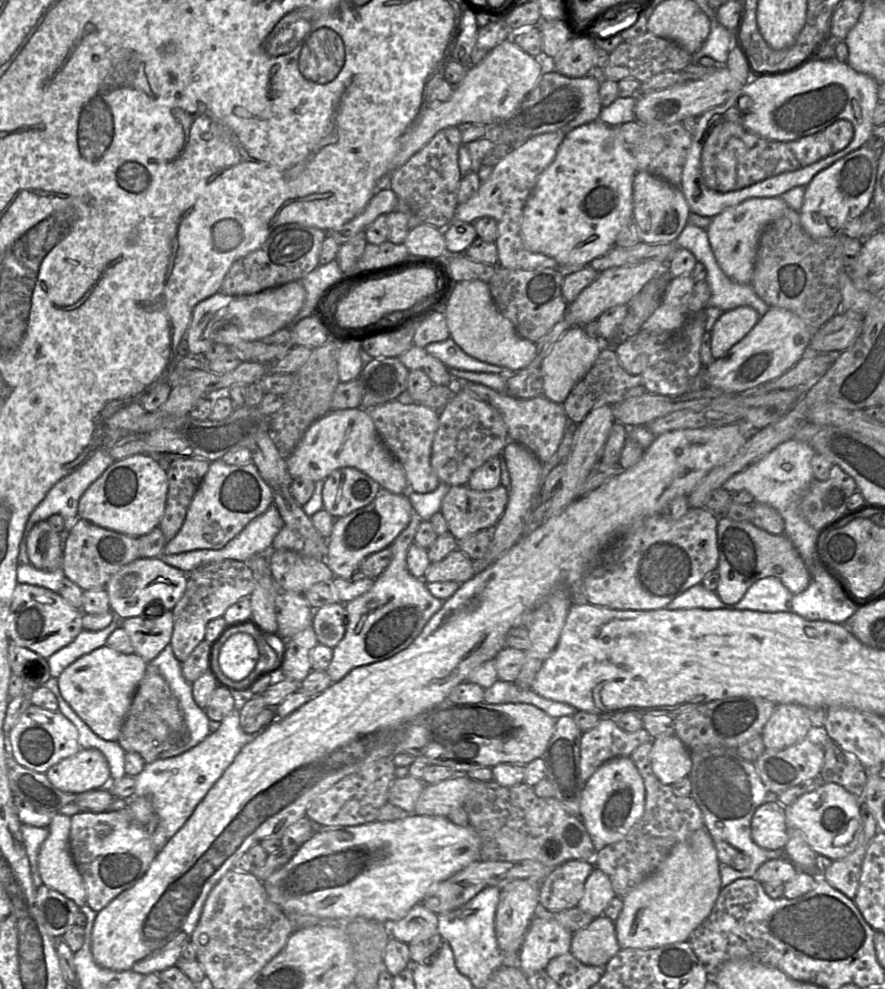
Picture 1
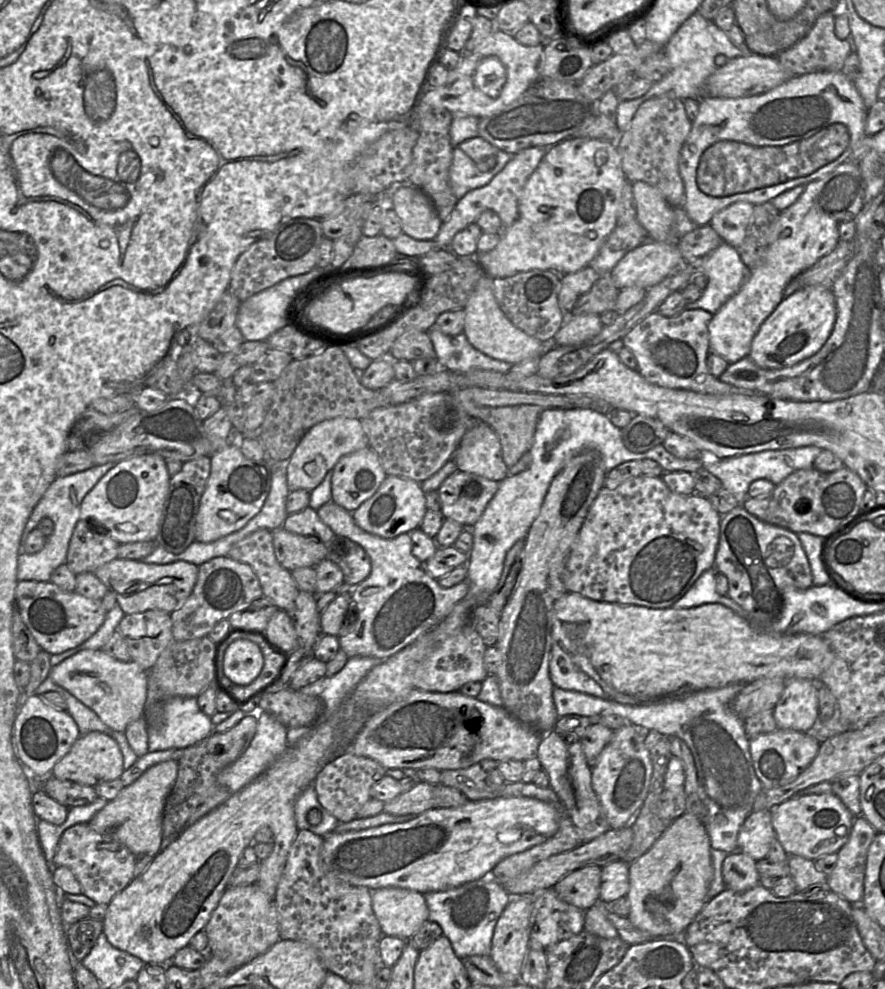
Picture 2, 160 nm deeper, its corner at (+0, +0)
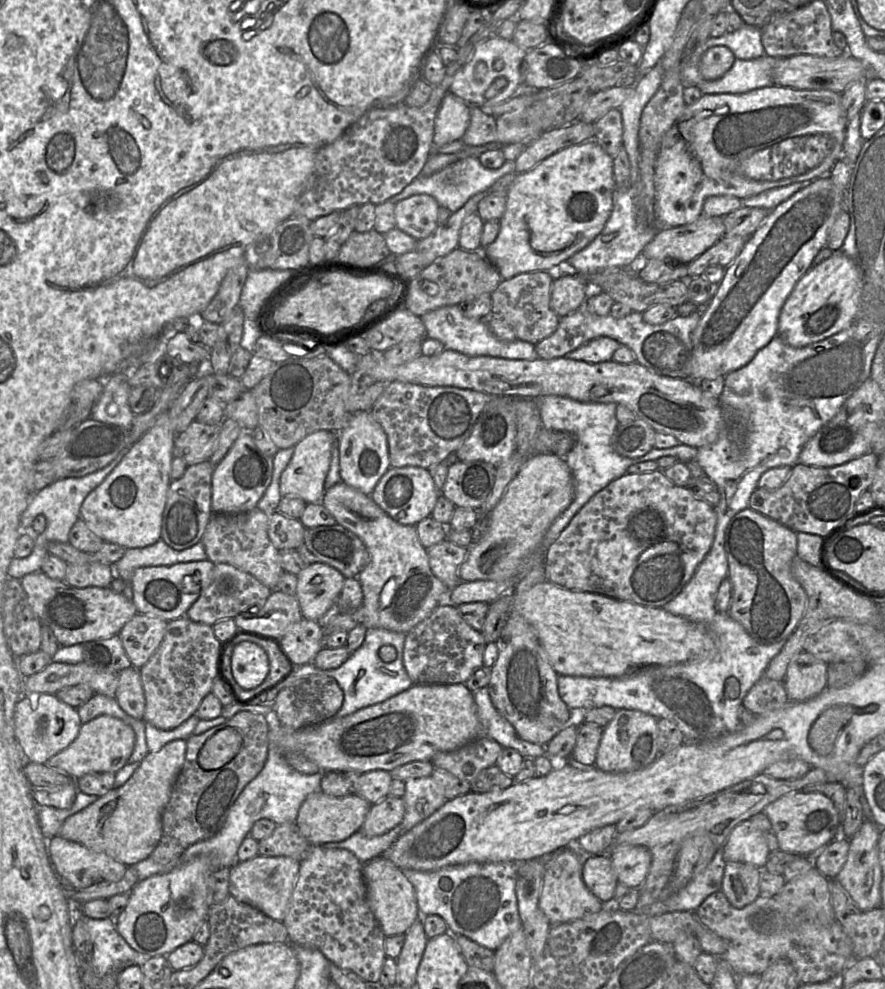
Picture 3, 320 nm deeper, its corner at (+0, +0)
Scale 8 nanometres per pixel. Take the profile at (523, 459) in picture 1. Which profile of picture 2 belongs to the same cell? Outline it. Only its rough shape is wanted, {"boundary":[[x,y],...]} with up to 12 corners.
{"boundary":[[333,501],[317,513],[359,544],[340,649],[386,659],[467,596],[412,553],[410,533],[368,533]]}

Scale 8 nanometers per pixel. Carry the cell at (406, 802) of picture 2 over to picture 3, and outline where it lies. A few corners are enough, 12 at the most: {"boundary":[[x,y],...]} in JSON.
{"boundary":[[387,796],[371,806],[359,831],[383,835],[399,825],[403,797]]}

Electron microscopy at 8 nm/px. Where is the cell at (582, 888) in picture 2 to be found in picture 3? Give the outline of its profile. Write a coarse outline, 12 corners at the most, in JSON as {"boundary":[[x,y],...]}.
{"boundary":[[609,854],[586,856],[582,878],[601,902],[618,879]]}

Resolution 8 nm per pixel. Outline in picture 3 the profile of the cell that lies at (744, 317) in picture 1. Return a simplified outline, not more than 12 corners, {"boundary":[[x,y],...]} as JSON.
{"boundary":[[829,175],[770,211],[691,335],[690,380],[747,365],[844,210]]}

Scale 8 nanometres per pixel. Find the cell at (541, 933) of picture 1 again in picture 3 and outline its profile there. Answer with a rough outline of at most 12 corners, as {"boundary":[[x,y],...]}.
{"boundary":[[577,842],[550,854],[539,907],[551,925],[597,913]]}

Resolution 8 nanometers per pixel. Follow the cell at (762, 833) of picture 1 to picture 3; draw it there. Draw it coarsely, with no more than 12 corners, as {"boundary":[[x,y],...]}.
{"boundary":[[751,819],[734,827],[726,862],[764,868],[771,853]]}

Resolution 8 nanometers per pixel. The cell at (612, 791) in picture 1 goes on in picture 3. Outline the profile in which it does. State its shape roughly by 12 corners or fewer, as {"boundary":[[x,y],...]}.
{"boundary":[[616,710],[594,766],[627,773],[659,756],[657,721]]}

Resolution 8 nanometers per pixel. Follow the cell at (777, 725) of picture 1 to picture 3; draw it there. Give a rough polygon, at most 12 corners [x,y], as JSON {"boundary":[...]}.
{"boundary":[[803,651],[784,678],[789,701],[827,687],[828,664]]}

